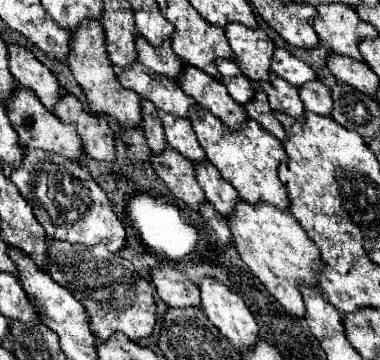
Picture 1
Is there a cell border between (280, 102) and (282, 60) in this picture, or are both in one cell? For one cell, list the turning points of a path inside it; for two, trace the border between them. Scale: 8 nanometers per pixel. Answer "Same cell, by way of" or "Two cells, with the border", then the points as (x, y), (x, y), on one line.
Two cells, with the border (272, 73), (277, 74), (277, 76), (280, 76), (283, 80), (287, 80), (289, 84), (292, 84), (294, 87), (297, 87), (299, 89)

